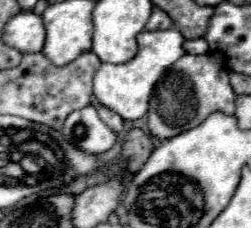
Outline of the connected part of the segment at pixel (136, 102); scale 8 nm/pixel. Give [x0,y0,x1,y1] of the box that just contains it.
[93,29,185,119]

